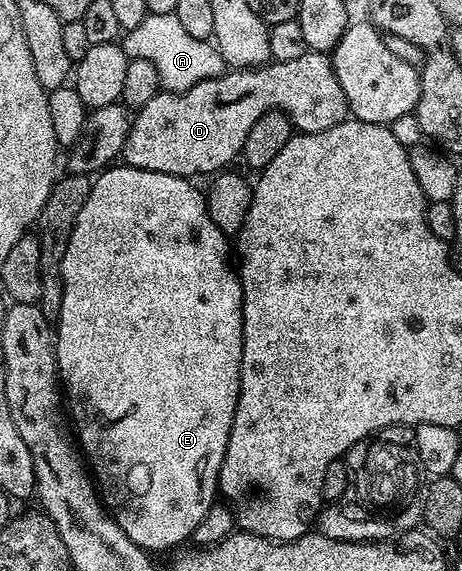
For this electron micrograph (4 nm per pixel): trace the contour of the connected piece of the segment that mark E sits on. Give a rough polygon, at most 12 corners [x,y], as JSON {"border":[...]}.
{"border":[[94,176],[55,365],[148,553],[216,506],[243,290],[190,178]]}

